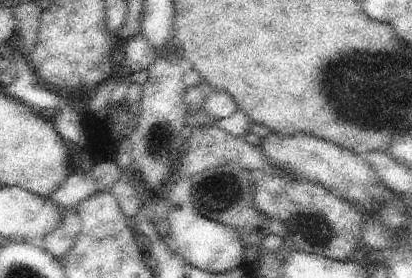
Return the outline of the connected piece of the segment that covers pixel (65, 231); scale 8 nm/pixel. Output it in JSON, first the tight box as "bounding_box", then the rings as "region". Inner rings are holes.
{"bounding_box":[42,207,80,261],"region":[[[72,207],[72,209],[66,209],[64,211],[64,221],[60,227],[56,227],[56,231],[52,231],[48,237],[42,239],[42,247],[52,255],[56,257],[58,261],[66,257],[66,253],[72,251],[72,247],[76,245],[76,239],[80,235],[80,219],[78,219],[78,211]]]}

